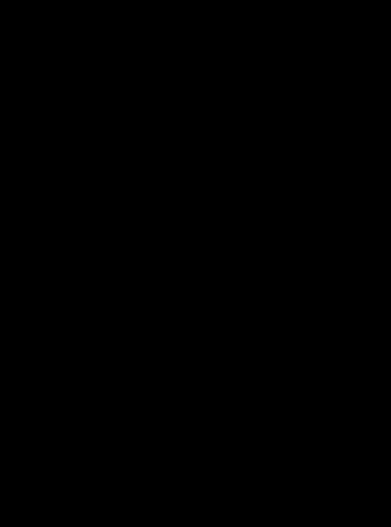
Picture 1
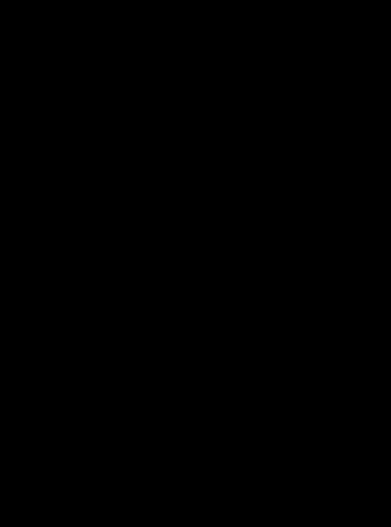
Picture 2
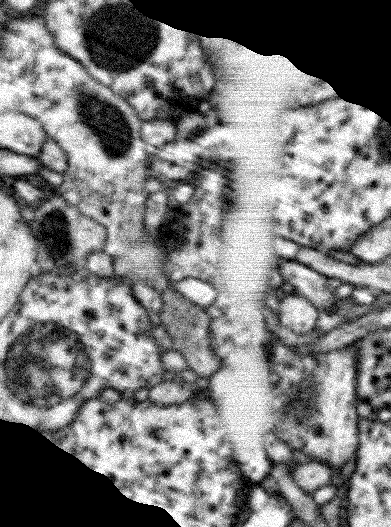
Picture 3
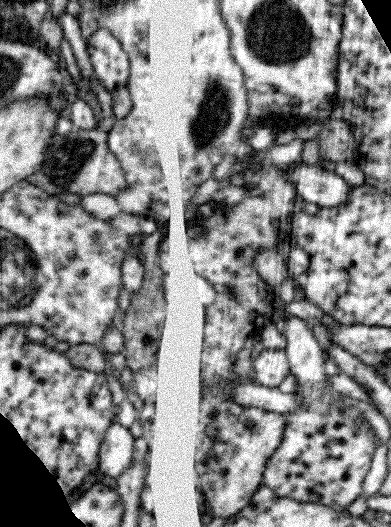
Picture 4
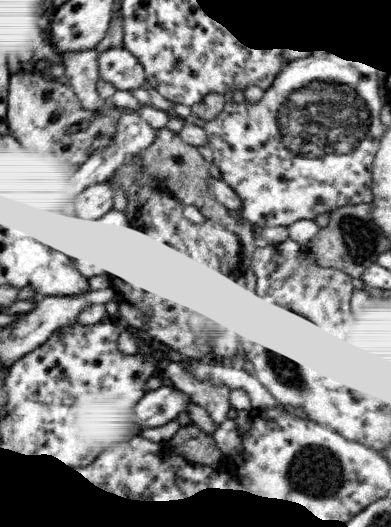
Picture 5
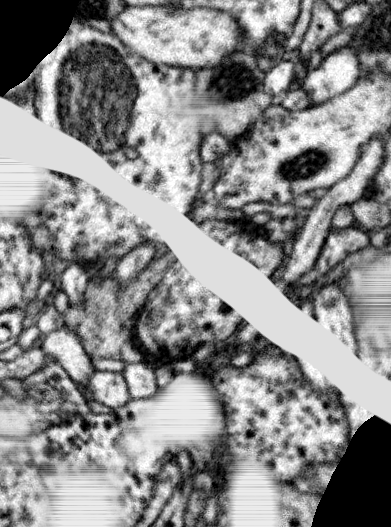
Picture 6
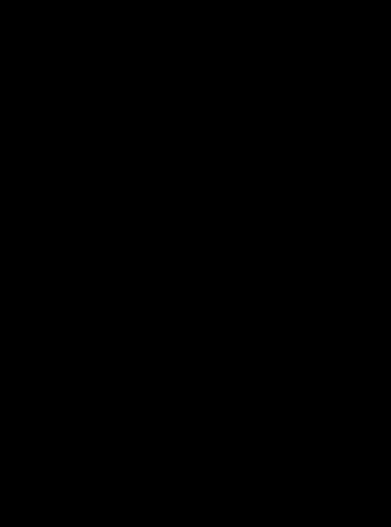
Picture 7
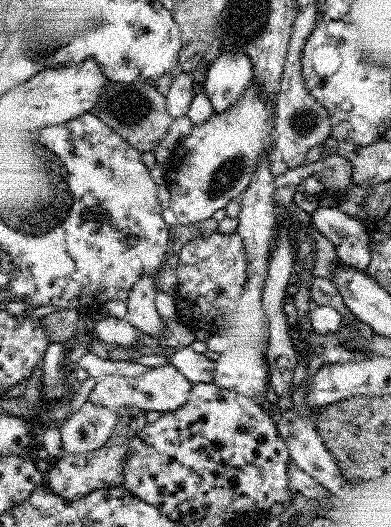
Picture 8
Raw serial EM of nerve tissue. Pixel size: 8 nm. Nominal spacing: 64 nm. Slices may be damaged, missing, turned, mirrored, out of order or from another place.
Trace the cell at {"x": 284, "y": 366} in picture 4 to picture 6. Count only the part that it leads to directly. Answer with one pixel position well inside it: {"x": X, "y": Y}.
{"x": 109, "y": 389}

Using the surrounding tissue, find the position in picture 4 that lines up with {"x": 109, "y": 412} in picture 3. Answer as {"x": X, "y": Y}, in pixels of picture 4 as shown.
{"x": 29, "y": 340}

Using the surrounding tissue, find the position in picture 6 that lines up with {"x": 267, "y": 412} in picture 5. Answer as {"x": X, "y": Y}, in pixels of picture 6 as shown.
{"x": 367, "y": 188}

